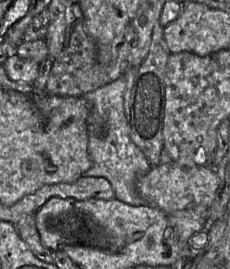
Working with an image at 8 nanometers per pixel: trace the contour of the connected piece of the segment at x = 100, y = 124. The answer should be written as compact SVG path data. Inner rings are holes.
M122 76L116 81L82 96L90 105L88 151L92 161L92 166L84 176L106 178L115 191L116 199L131 206L143 206L146 205L146 202L139 195L136 183L152 166L142 150L131 139L131 128L124 110L126 87L127 79Z

